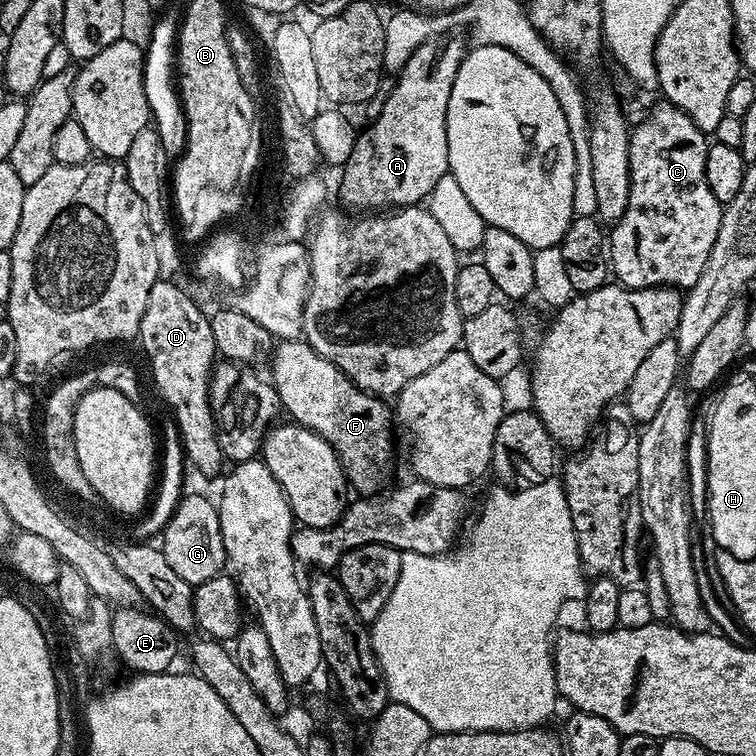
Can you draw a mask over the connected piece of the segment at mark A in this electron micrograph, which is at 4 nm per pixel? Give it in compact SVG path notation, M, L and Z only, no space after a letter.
M448 34L443 38L427 40L422 46L418 46L418 50L414 50L414 54L410 54L410 58L406 62L406 66L400 69L395 77L396 85L393 93L386 98L386 102L382 106L382 114L378 114L378 118L371 121L365 132L361 131L356 138L356 145L350 154L350 158L343 164L340 176L340 200L348 208L360 212L356 214L372 214L377 210L395 210L398 208L406 208L409 206L419 205L421 202L427 201L429 194L434 190L434 186L438 186L438 178L449 175L448 170L448 143L446 142L446 106L450 106L450 90L454 86L454 78L458 74L458 66L464 61L464 53L466 45L464 40L457 34Z

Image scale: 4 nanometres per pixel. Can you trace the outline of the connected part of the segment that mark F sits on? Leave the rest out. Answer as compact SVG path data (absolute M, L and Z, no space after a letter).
M303 339L281 340L270 356L270 381L281 398L285 413L295 423L314 430L334 450L351 487L360 494L376 494L380 488L380 467L392 456L394 412L383 399L362 392L334 362L319 356Z

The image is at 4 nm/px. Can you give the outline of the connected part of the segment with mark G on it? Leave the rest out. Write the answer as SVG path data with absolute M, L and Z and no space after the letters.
M188 496L179 501L175 512L162 531L162 551L166 562L193 586L221 575L225 571L227 552L223 548L217 505L204 496Z

